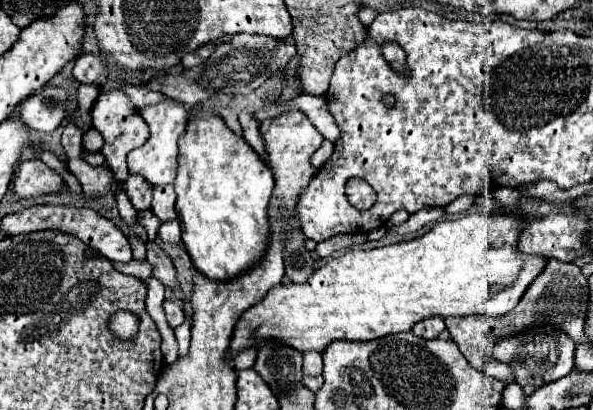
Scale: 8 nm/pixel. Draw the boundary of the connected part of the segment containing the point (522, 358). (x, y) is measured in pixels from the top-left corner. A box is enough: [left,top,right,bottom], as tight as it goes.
[492,325,574,385]

